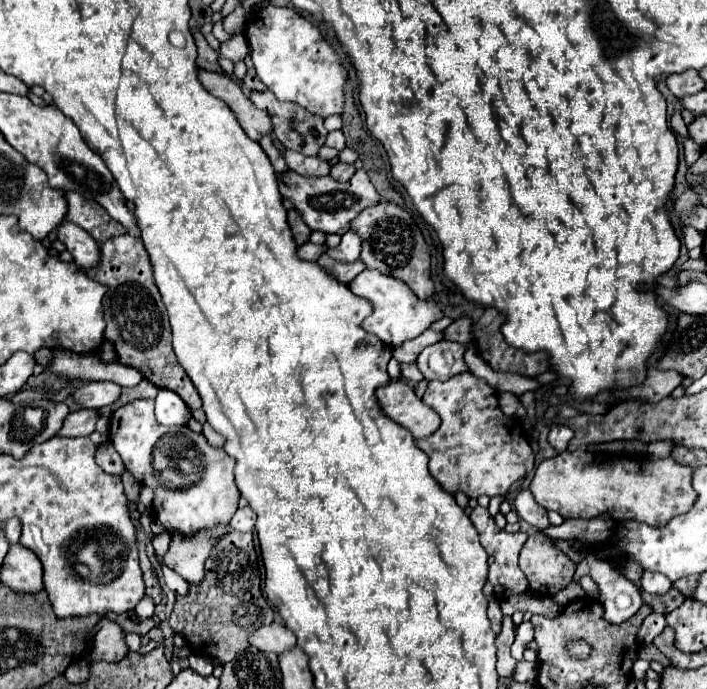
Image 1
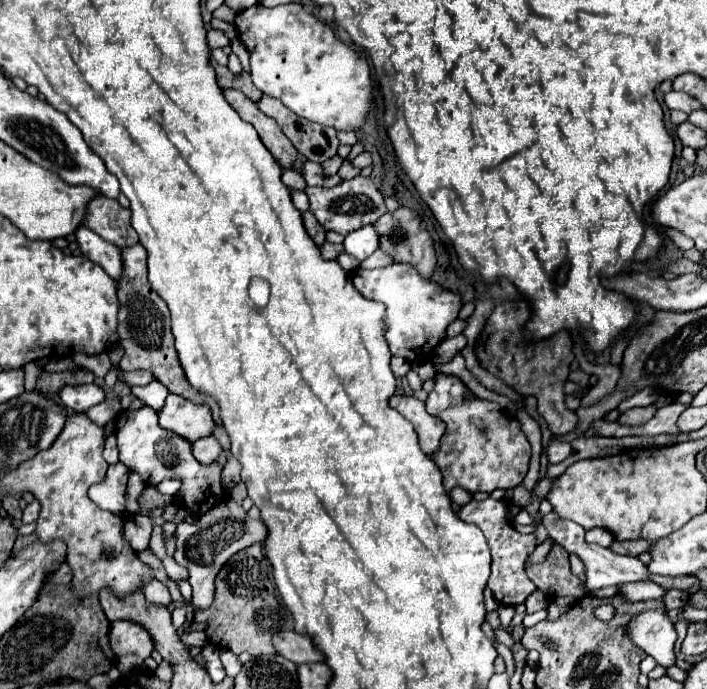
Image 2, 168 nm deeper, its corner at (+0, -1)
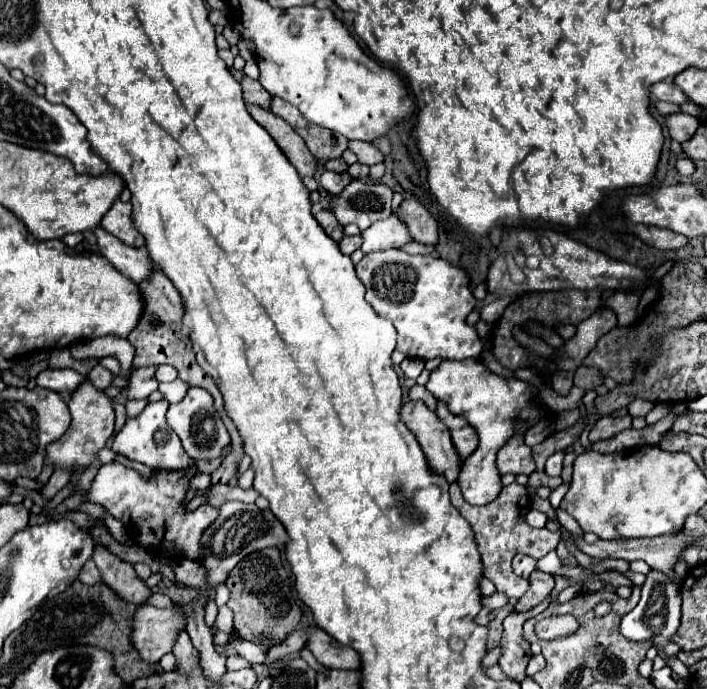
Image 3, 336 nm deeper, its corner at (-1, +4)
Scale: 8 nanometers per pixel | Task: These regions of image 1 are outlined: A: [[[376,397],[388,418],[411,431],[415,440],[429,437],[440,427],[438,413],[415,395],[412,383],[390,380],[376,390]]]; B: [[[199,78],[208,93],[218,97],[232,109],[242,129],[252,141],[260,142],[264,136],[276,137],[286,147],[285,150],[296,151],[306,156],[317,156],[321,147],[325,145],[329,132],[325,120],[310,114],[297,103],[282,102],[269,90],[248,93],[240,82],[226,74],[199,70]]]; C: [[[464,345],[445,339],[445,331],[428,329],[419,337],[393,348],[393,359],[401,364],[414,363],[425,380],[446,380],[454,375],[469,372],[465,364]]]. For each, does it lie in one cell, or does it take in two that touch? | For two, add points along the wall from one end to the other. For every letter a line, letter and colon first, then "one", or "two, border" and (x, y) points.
A: one
B: two, border (249, 93), (251, 102), (261, 108), (269, 117), (272, 123), (272, 135)
C: two, border (444, 339), (426, 346), (419, 353), (415, 363)

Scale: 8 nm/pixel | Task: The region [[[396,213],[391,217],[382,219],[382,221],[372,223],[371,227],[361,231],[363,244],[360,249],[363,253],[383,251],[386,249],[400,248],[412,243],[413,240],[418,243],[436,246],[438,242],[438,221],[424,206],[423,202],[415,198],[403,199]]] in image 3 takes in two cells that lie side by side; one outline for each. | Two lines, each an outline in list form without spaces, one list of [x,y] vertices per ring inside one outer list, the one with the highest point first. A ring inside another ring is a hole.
[[[415,198],[403,199],[396,211],[397,217],[402,219],[409,228],[413,240],[418,243],[436,246],[438,242],[438,221],[424,206],[423,202]]]
[[[392,213],[391,217],[372,223],[371,227],[361,231],[363,244],[360,249],[363,253],[383,251],[386,249],[400,248],[413,242],[407,224]]]

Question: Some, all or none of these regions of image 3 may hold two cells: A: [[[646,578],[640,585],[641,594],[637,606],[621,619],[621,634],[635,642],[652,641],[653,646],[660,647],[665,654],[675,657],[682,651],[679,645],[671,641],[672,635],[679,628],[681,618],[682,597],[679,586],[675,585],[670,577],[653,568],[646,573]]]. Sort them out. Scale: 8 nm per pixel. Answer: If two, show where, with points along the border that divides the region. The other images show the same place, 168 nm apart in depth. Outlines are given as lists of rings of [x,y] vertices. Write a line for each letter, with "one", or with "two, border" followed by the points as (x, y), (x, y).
A: one

